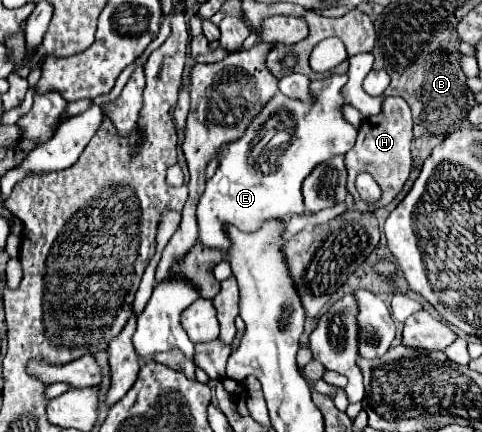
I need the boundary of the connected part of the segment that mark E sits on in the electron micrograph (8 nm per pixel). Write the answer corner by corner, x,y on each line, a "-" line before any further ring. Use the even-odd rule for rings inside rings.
332,75
322,81
314,81
310,85
312,91
312,101
302,103
284,97
282,93
276,93
272,101
266,103
266,107
260,111
260,115
250,123
248,131
244,133
242,139
226,145
220,151
220,167
214,173
212,179
206,183
206,191
200,197
198,203
198,243
202,247
210,249
220,249
228,251
232,241
228,241
228,225
236,225
244,233
254,233
260,229
262,223
270,219
280,219
280,217
290,217
290,215
302,215
304,213
304,203
302,203
302,191
300,185
308,177
308,173
324,163
326,159
346,153
352,149
356,141
356,127
350,125
342,113
340,107
346,103
342,99
342,87
348,81
346,75
-
278,111
288,111
290,117
294,119
294,135
284,149
284,153
278,157
276,169
270,173
258,171
254,165
250,165
250,153
252,153
252,143
258,135
258,131
264,127
264,123
276,115

